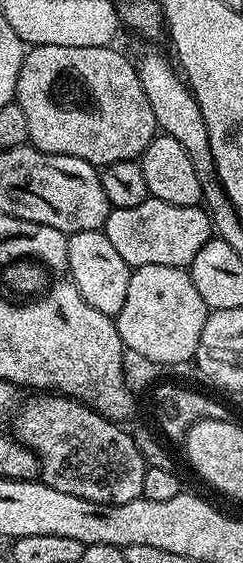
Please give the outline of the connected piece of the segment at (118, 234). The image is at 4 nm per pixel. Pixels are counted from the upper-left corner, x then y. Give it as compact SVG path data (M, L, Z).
M151 196L135 208L109 209L103 232L106 240L110 240L122 255L122 260L133 268L146 264L191 267L194 256L198 256L198 248L202 248L202 244L206 244L214 234L207 209L166 204L166 200Z

